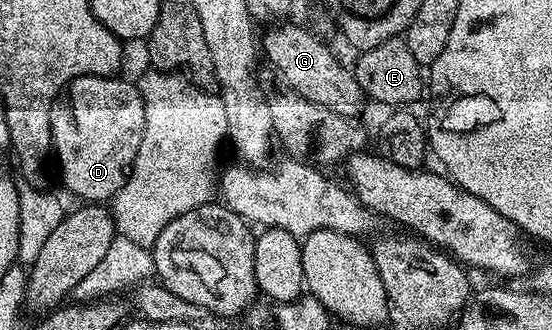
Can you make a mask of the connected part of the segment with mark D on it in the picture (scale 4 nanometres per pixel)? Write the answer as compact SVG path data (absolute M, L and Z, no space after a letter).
M81 76L69 83L65 98L66 94L71 101L71 114L56 113L51 119L53 154L57 162L59 158L63 186L83 198L79 200L84 203L106 203L127 183L127 172L137 156L137 148L141 148L145 104L138 85L126 82L123 76Z

